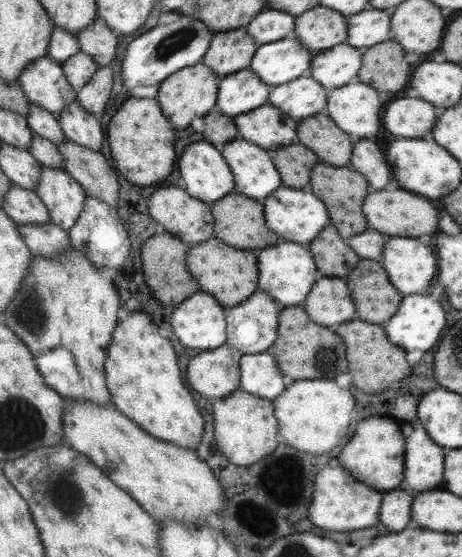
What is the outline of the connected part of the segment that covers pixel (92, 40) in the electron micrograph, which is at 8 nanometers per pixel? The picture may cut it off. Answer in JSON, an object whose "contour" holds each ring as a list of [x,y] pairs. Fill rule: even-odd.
{"contour":[[[93,20],[75,35],[80,51],[92,57],[95,65],[99,67],[109,65],[109,60],[115,54],[117,35],[103,24],[103,20]]]}

